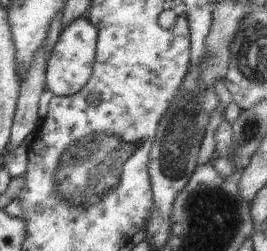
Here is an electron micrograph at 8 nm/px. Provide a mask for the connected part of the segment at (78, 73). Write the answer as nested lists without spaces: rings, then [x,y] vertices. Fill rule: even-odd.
[[[86,17],[77,18],[77,20],[71,20],[57,44],[53,46],[53,52],[47,60],[46,66],[46,89],[51,91],[55,96],[61,96],[63,98],[73,96],[77,92],[81,92],[85,88],[85,84],[88,84],[91,74],[93,74],[93,62],[95,62],[95,56],[97,52],[97,28],[86,20]]]

